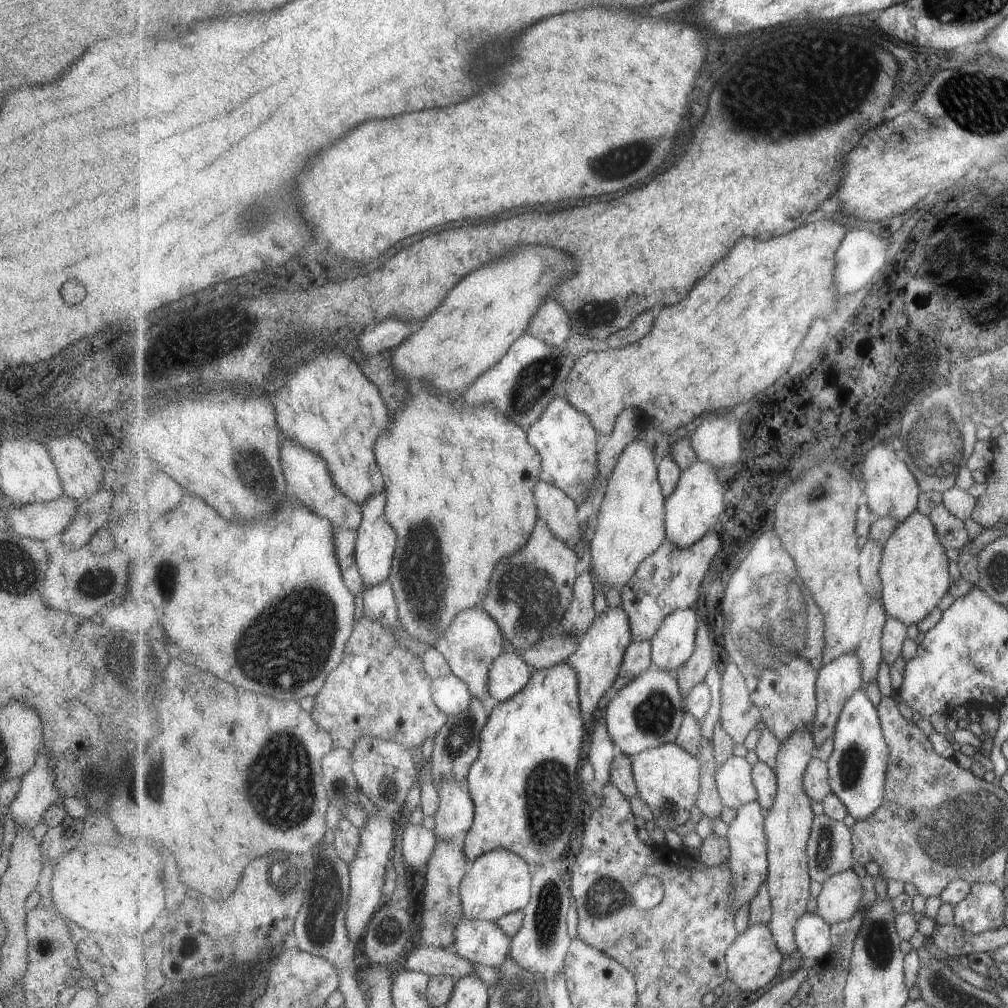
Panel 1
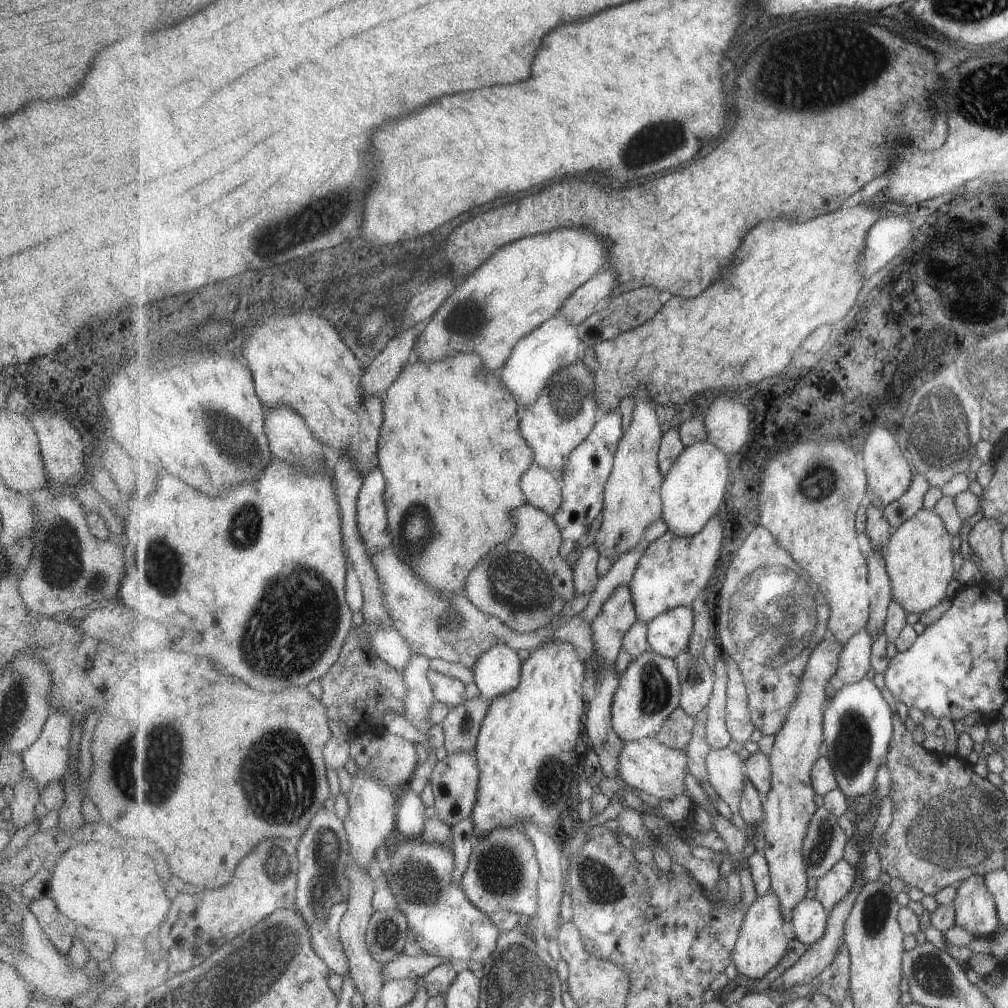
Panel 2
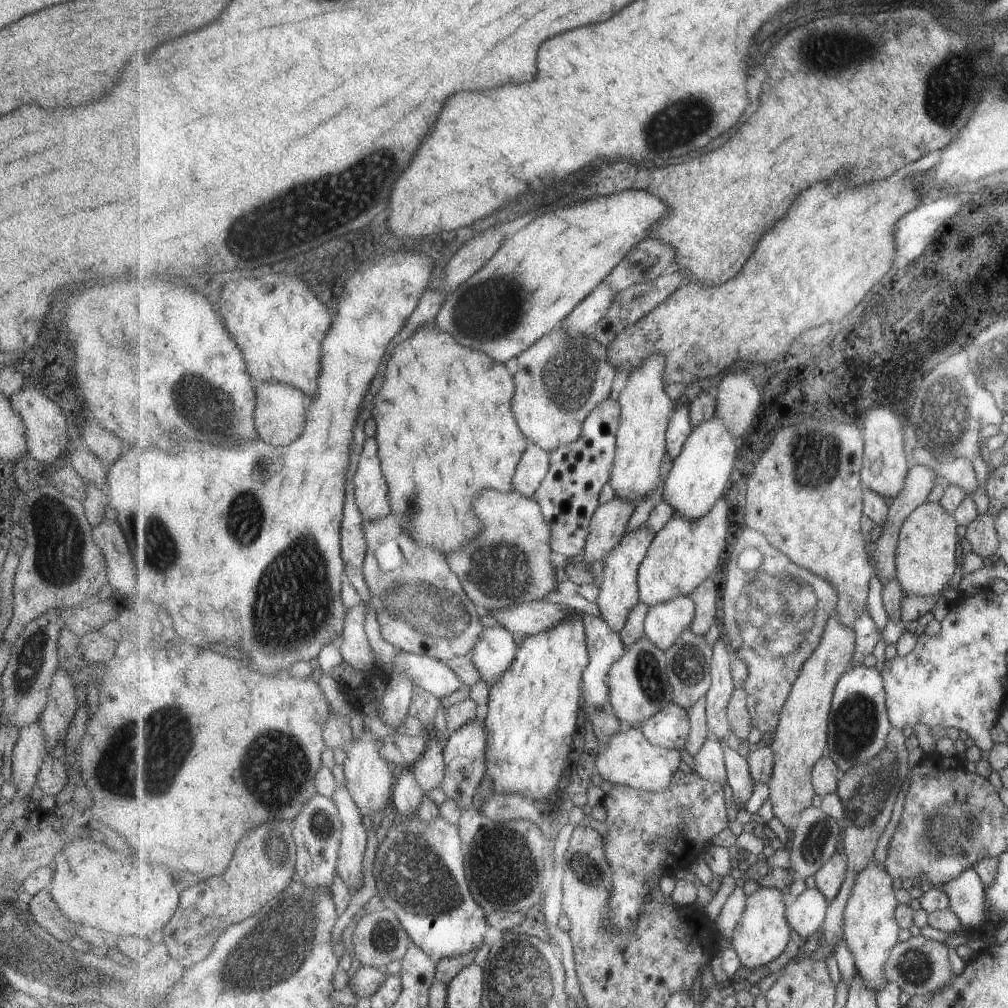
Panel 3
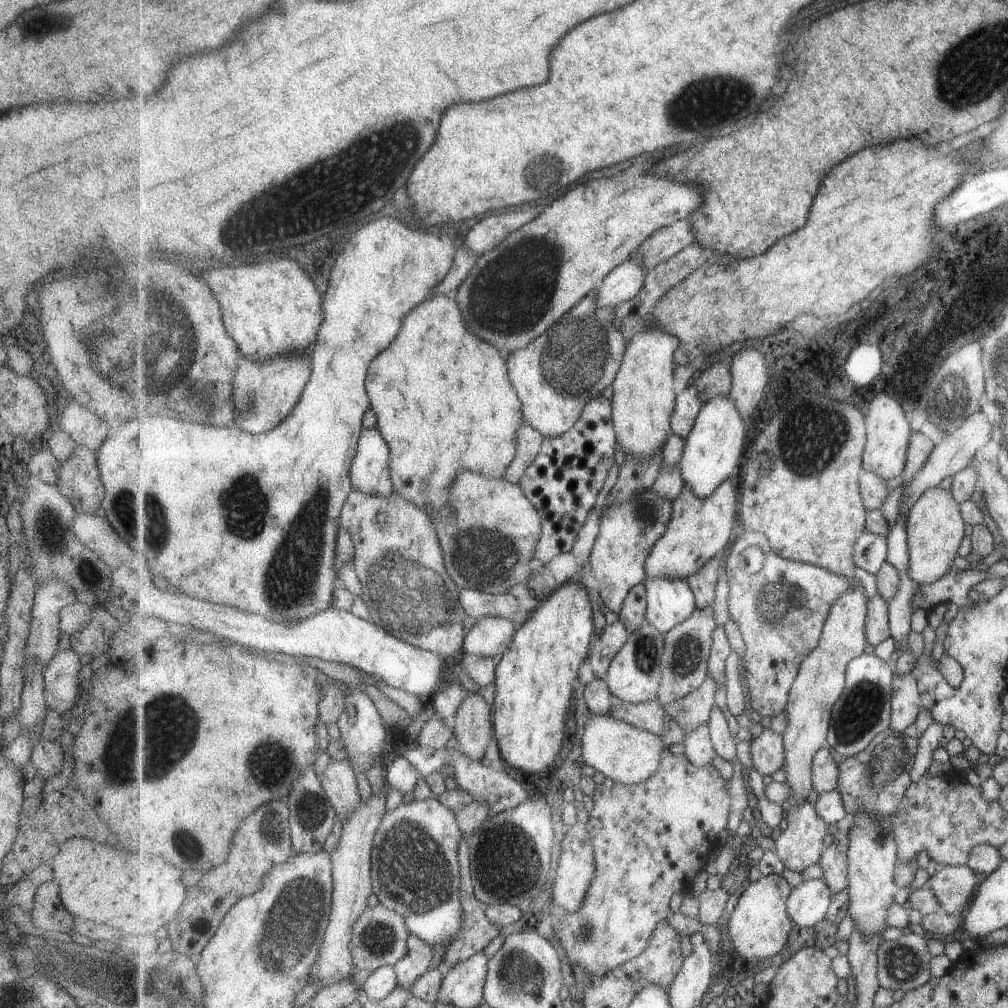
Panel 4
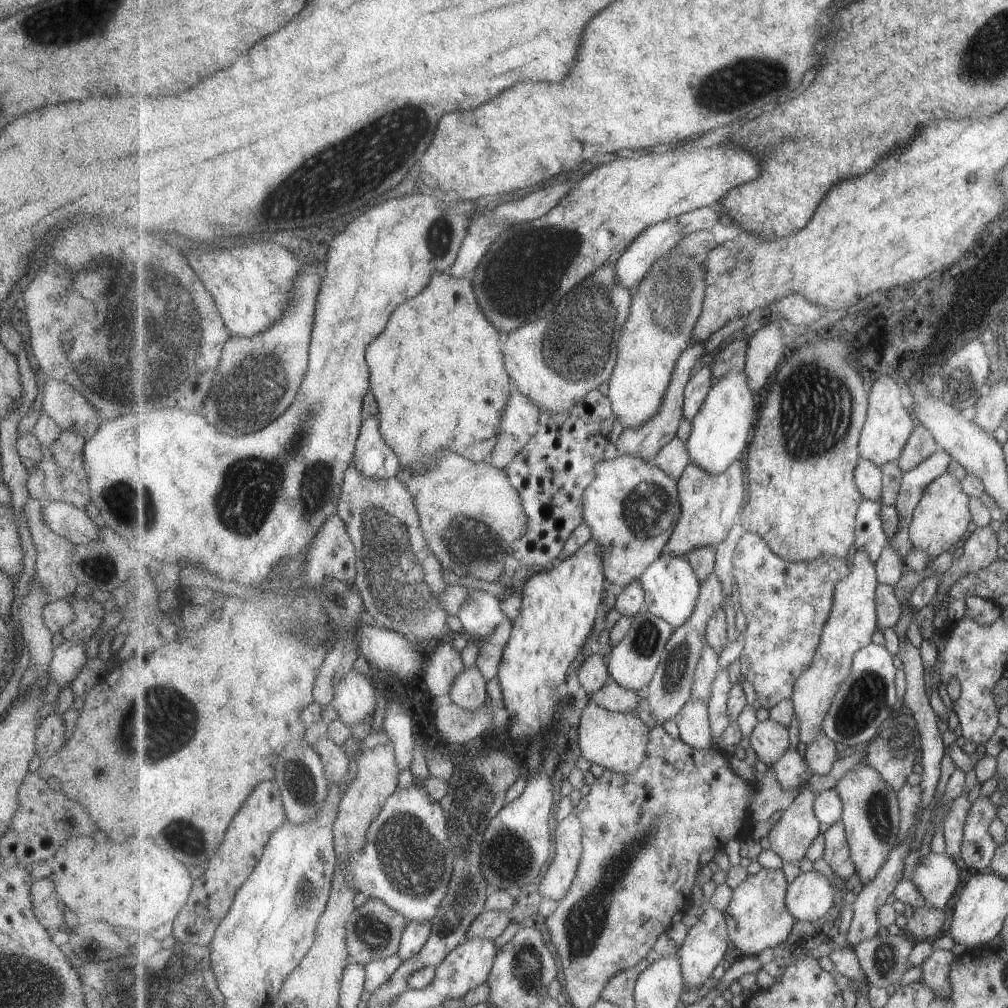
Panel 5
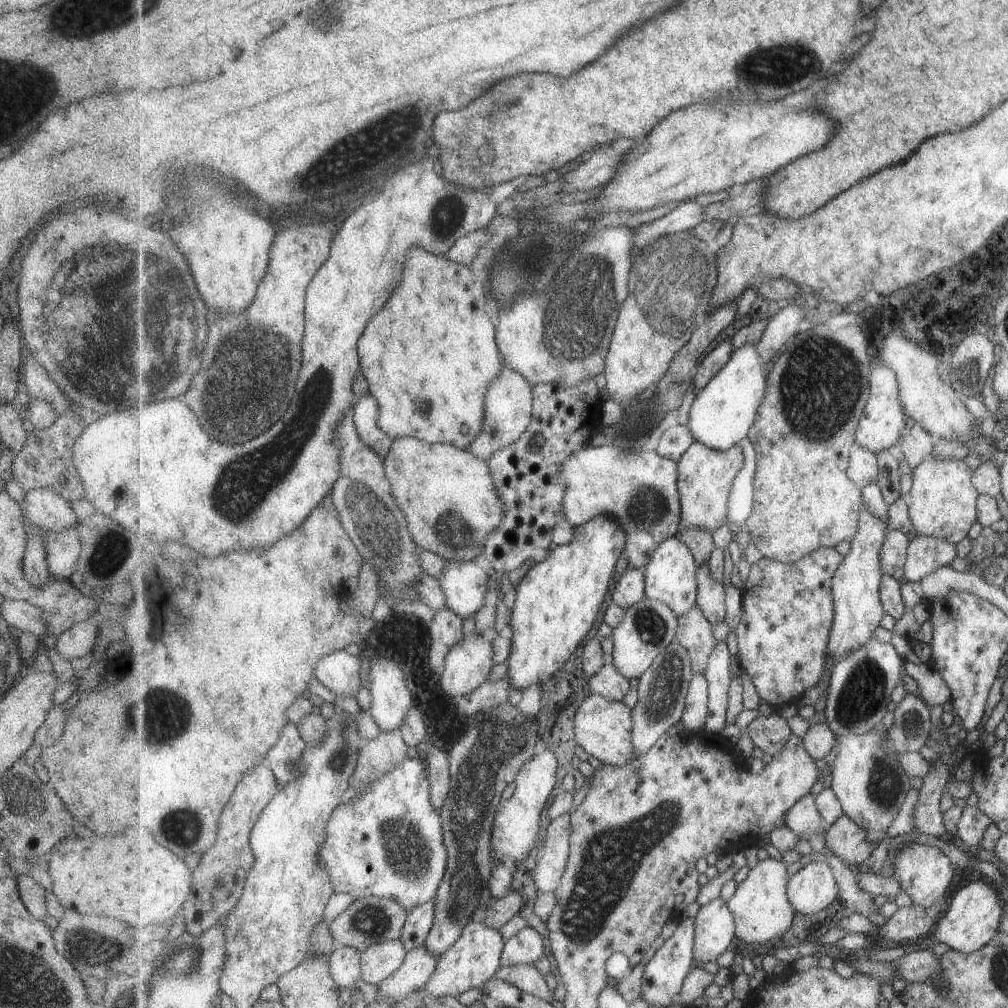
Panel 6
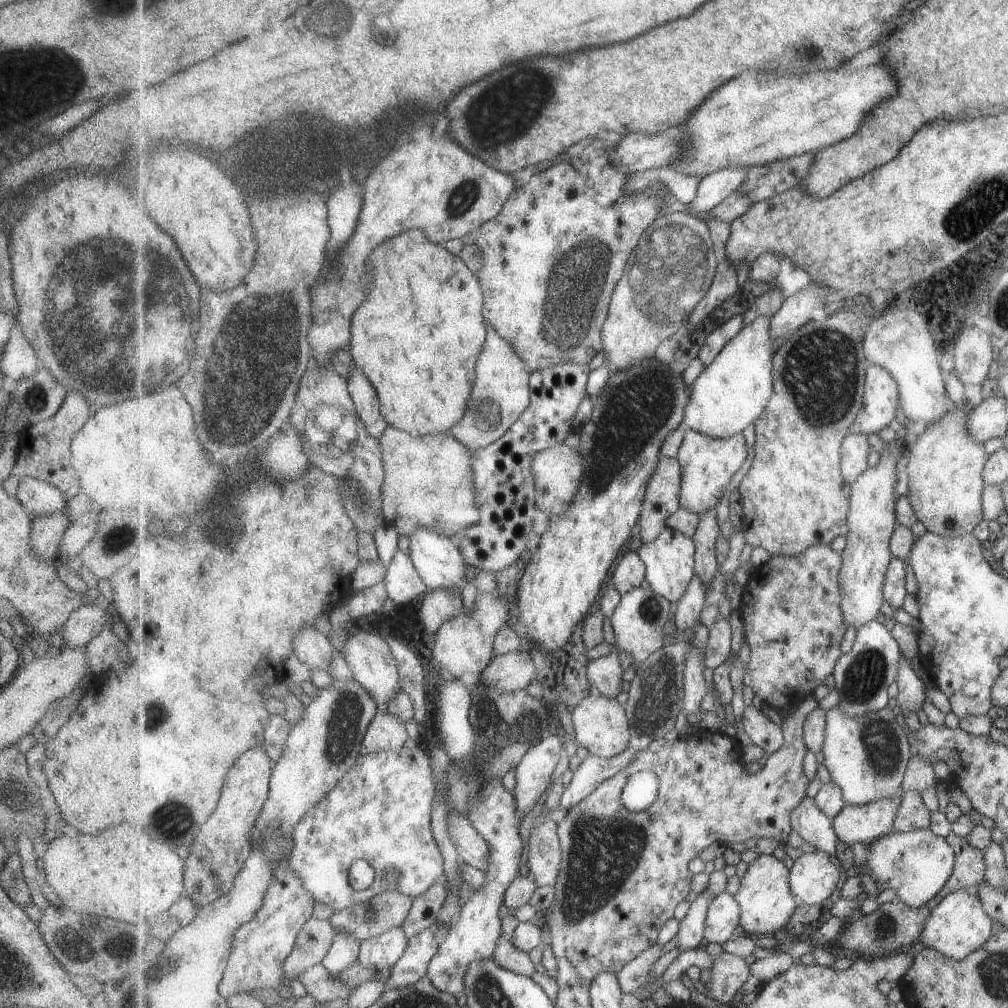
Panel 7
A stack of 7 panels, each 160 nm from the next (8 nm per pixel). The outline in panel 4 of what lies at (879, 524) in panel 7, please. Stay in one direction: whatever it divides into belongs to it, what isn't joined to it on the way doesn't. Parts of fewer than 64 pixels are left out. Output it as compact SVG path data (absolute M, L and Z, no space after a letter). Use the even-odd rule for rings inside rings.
M855 585L835 602L824 626L819 646L802 663L798 678L794 681L786 707L789 726L783 734L785 766L779 775L793 788L793 796L782 806L784 812L789 811L789 808L795 804L805 802L814 790L812 769L815 754L818 754L823 746L828 746L832 711L845 691L848 666L855 658L864 654L869 644L867 642L869 602L865 590L859 585Z

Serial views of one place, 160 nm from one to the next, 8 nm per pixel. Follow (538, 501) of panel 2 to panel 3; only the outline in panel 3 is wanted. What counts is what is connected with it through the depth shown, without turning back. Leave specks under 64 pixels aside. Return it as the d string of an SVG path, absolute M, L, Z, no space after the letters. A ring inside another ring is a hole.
M529 441L529 443L515 473L514 488L517 492L533 499L547 473L550 472L551 459L549 451L536 442Z

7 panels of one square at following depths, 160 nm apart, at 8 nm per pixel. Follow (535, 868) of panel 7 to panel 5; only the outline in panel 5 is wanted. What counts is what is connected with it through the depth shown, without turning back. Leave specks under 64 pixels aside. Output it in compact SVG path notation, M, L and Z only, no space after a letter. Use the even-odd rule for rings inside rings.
M576 812L567 815L556 829L556 855L544 874L539 894L560 903L570 892L584 851L582 818Z

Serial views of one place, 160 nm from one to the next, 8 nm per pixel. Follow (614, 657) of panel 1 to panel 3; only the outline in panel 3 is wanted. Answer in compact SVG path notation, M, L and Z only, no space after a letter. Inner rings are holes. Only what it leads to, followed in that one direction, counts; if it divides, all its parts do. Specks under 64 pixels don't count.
M645 523L639 530L623 537L609 556L603 560L605 564L601 573L600 593L596 605L600 616L607 621L611 630L621 632L625 629L631 612L640 603L639 567L645 560L654 538L648 524Z

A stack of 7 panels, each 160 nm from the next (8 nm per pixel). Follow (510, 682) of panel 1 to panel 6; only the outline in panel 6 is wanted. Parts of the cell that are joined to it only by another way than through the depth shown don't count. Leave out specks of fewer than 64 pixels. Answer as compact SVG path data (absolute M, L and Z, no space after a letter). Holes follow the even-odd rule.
M447 561L439 580L453 612L473 618L483 608L489 576L473 561Z

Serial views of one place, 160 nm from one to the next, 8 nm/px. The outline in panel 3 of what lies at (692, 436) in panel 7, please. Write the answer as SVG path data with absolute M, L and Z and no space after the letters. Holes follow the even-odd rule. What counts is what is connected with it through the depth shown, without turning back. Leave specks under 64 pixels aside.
M720 499L706 517L698 521L686 519L678 511L665 528L652 540L645 560L638 572L640 602L651 607L662 605L682 595L692 595L721 562L721 554L730 549L729 514L727 500Z

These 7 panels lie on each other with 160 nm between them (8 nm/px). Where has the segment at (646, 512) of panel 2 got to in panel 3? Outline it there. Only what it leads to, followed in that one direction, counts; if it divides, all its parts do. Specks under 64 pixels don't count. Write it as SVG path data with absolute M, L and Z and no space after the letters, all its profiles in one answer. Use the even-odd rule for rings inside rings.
M655 354L629 374L618 401L622 404L622 422L618 430L616 455L610 484L615 496L641 504L661 484L661 464L668 454L666 432L673 415L674 400L665 392L666 356Z

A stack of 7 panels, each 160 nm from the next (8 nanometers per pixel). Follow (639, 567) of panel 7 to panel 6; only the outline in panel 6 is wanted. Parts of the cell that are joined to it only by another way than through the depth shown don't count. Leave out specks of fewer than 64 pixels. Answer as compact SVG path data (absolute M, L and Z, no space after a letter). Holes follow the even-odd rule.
M627 567L624 574L619 576L615 581L612 589L613 602L617 603L620 607L627 610L630 606L633 606L636 602L639 602L646 596L646 571L645 569L636 569L635 567Z

